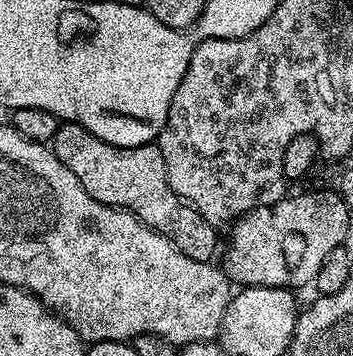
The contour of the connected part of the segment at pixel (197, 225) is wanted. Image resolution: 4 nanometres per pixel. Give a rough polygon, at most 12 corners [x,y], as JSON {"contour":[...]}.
{"contour":[[62,122],[55,156],[88,196],[132,212],[184,256],[219,231],[176,196],[162,149]]}

